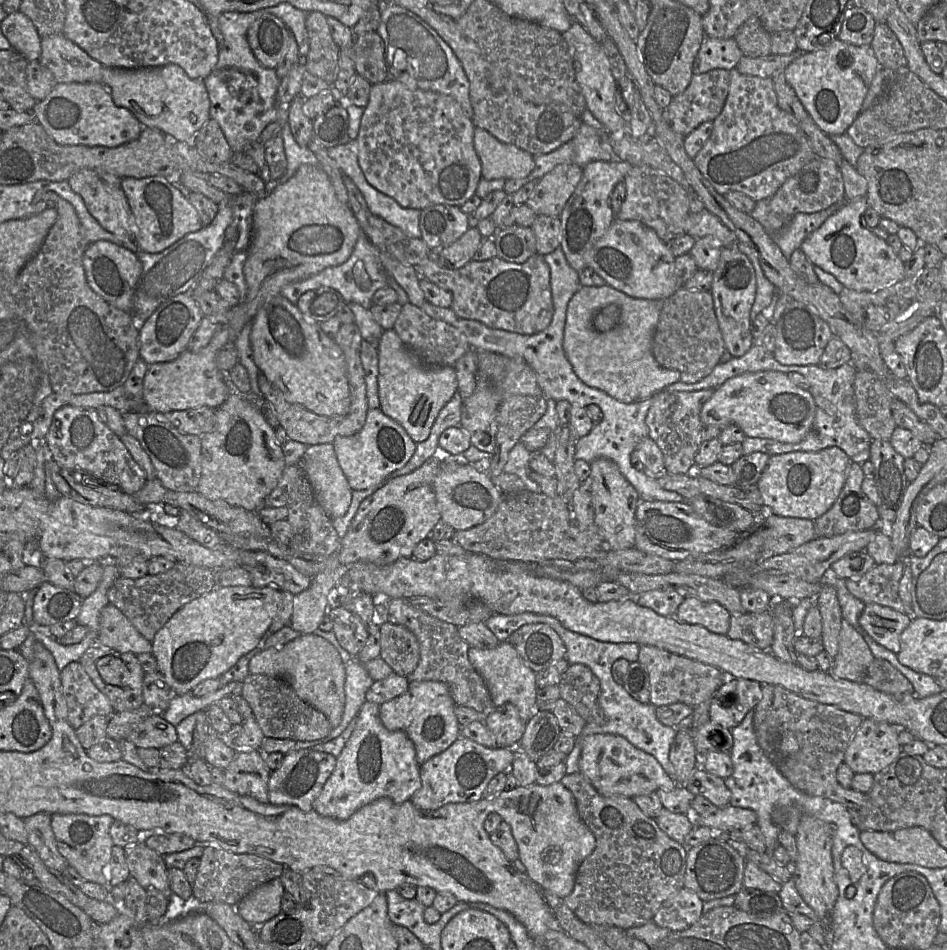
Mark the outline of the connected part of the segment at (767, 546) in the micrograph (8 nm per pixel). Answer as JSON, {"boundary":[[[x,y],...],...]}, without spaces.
{"boundary":[[[769,514],[764,519],[768,539],[762,548],[762,559],[789,552],[815,538],[815,523],[809,519]]]}

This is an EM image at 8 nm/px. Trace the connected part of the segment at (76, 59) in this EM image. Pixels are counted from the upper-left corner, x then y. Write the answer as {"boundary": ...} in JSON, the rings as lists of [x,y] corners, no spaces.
{"boundary":[[[64,34],[41,38],[41,55],[38,61],[51,71],[58,83],[102,83],[104,66]]]}

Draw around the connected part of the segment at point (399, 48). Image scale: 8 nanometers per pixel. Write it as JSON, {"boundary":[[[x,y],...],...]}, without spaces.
{"boundary":[[[380,5],[380,23],[376,30],[384,43],[387,81],[400,82],[410,88],[430,90],[454,98],[464,114],[472,119],[469,80],[450,46],[424,20],[398,5]]]}

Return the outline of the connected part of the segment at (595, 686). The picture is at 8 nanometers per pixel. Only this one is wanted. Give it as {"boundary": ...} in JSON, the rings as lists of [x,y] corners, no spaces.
{"boundary":[[[570,664],[558,683],[560,697],[566,701],[586,722],[605,724],[600,707],[600,681],[583,664]]]}

